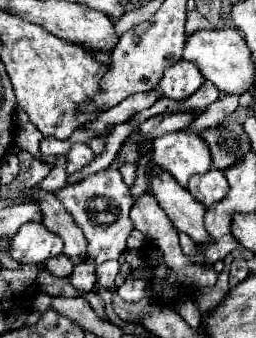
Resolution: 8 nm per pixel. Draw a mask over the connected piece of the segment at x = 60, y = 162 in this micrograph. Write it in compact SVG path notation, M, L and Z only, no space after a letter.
M57 156L55 166L51 169L50 173L37 185L37 190L45 190L54 192L67 185L66 179L66 158L65 156Z

